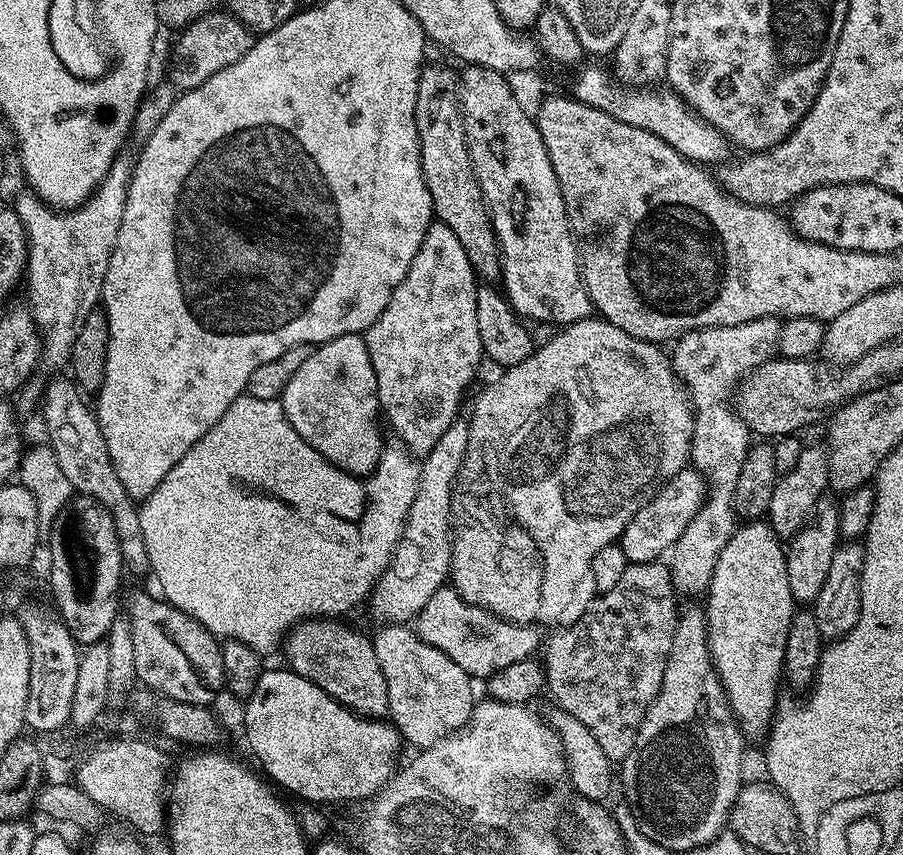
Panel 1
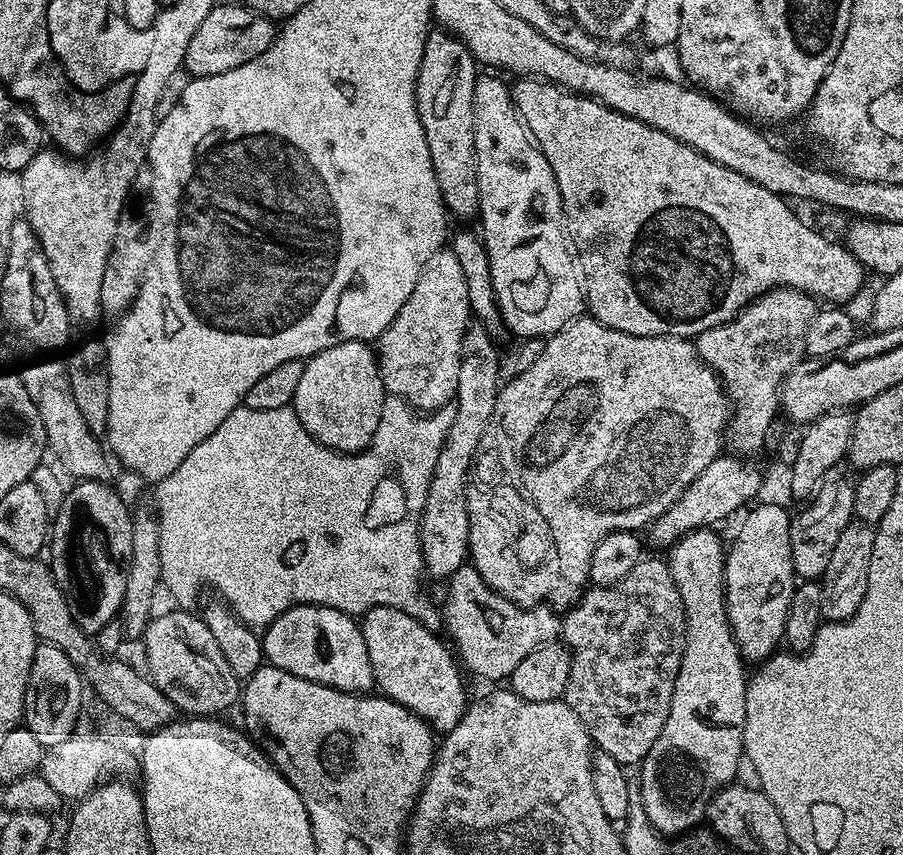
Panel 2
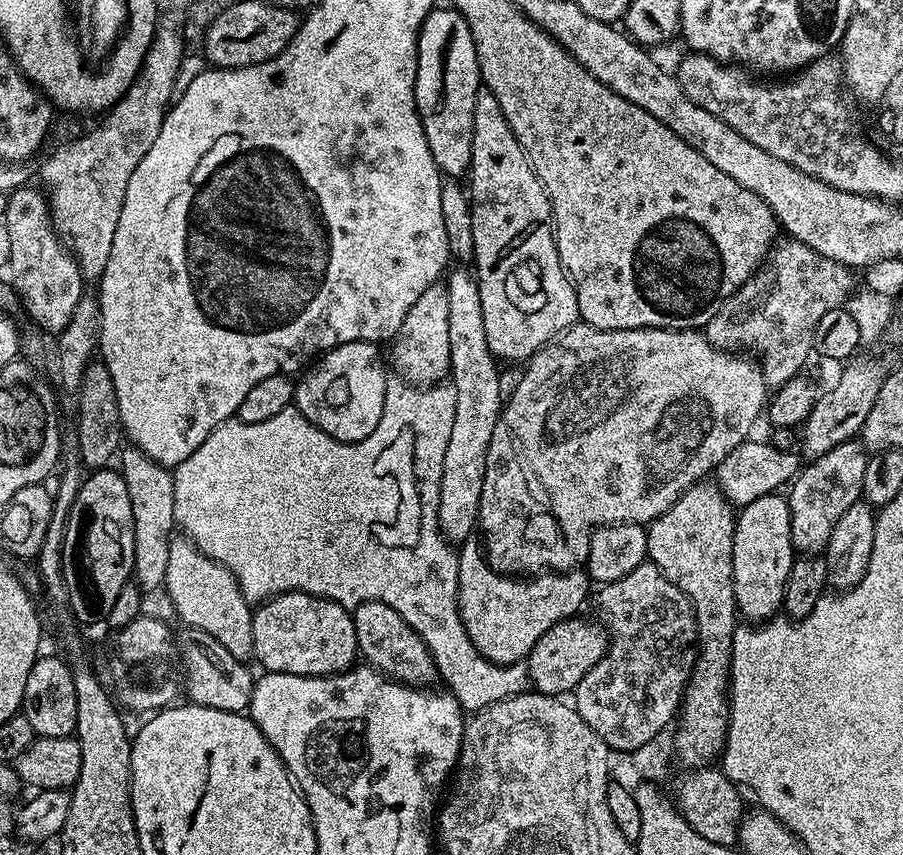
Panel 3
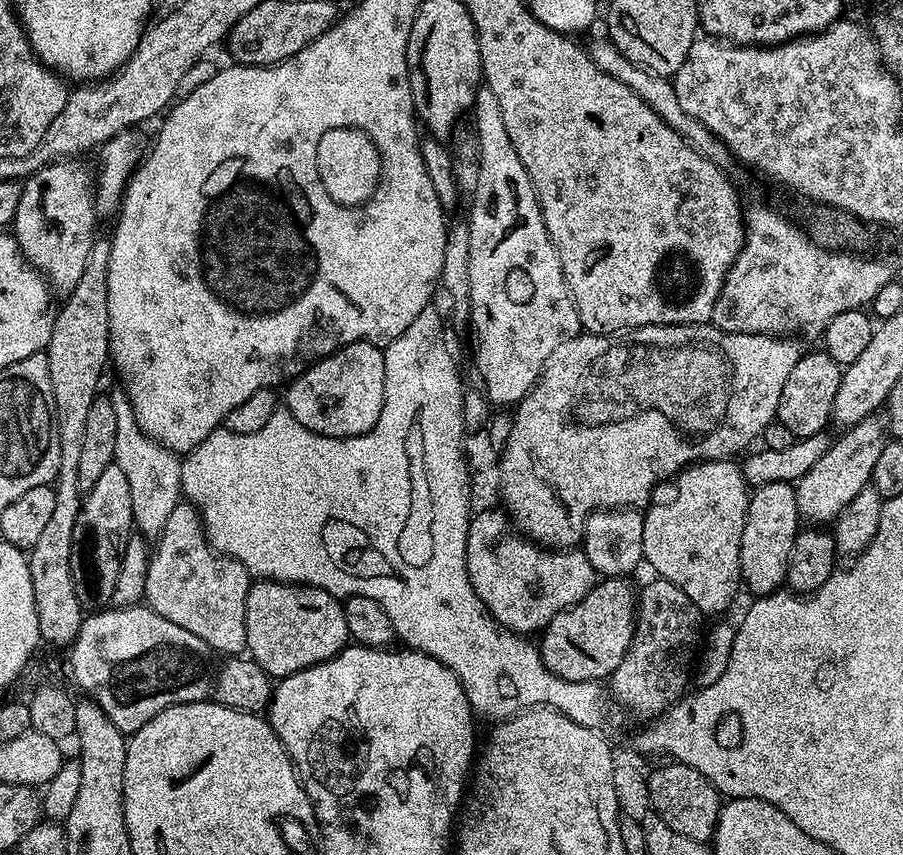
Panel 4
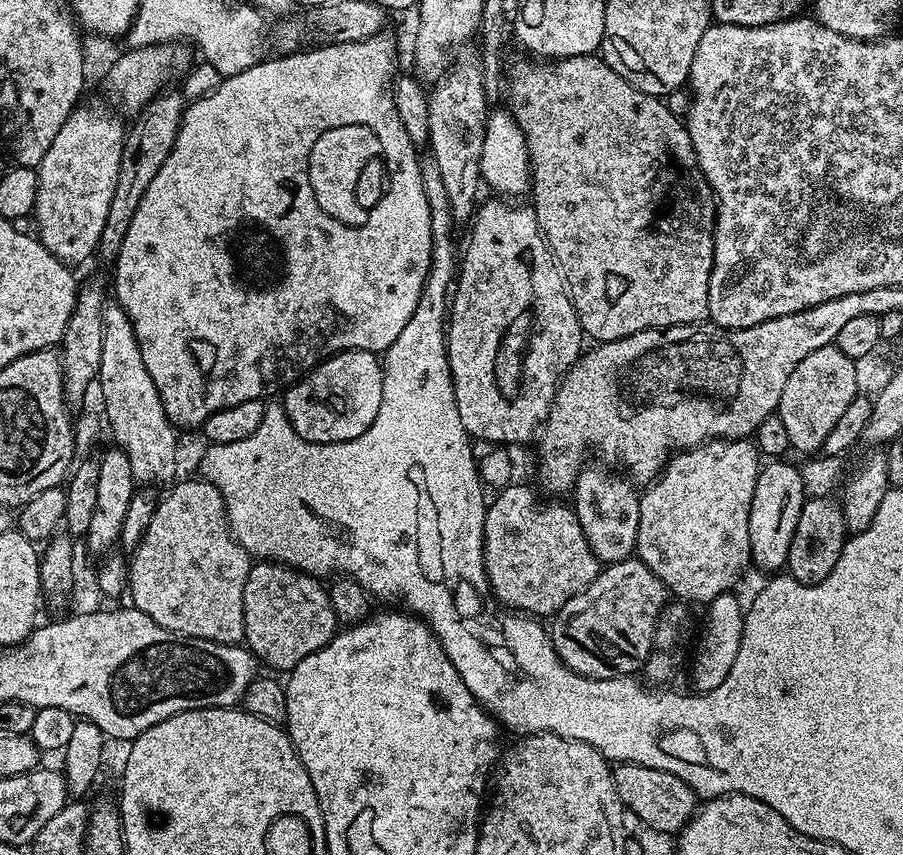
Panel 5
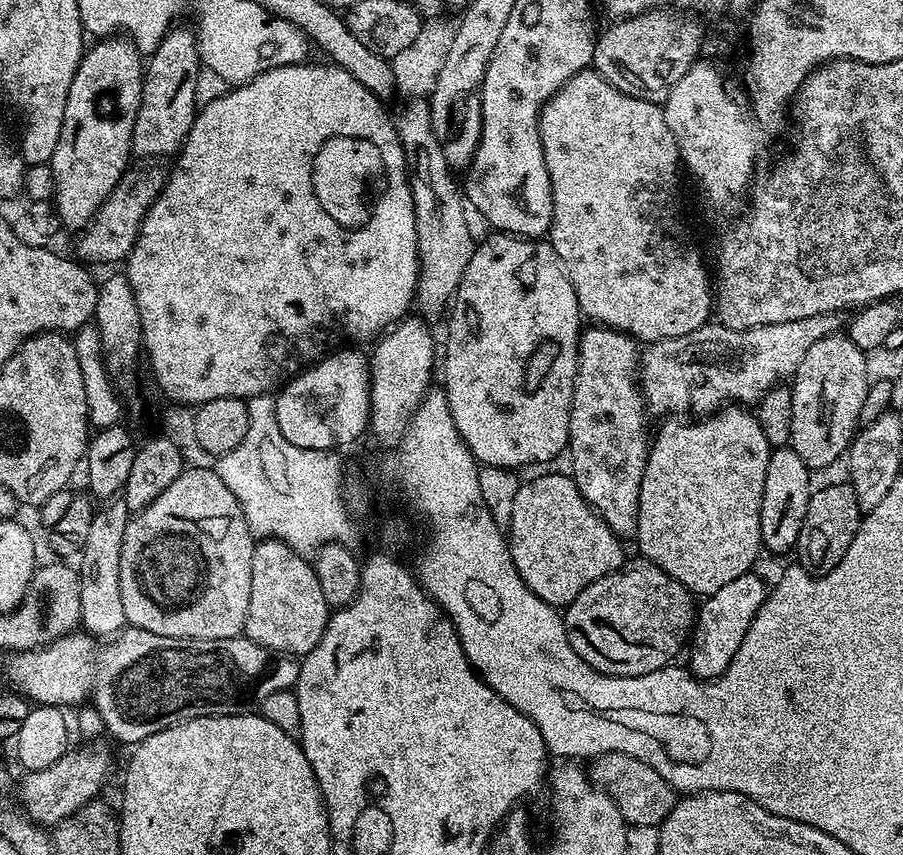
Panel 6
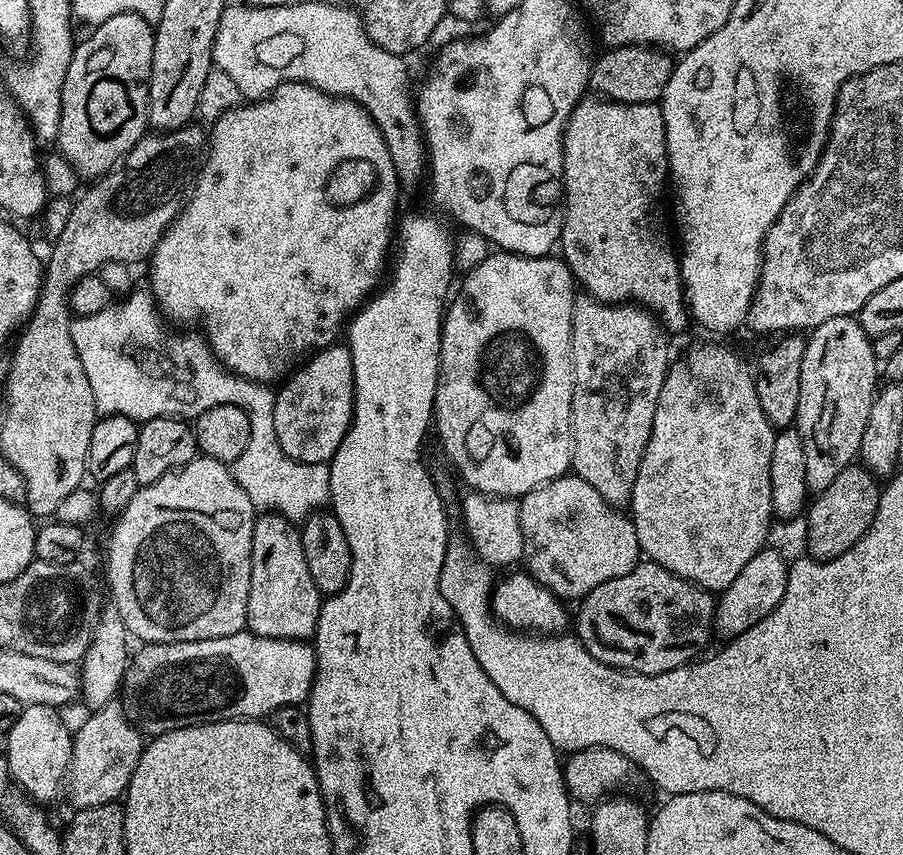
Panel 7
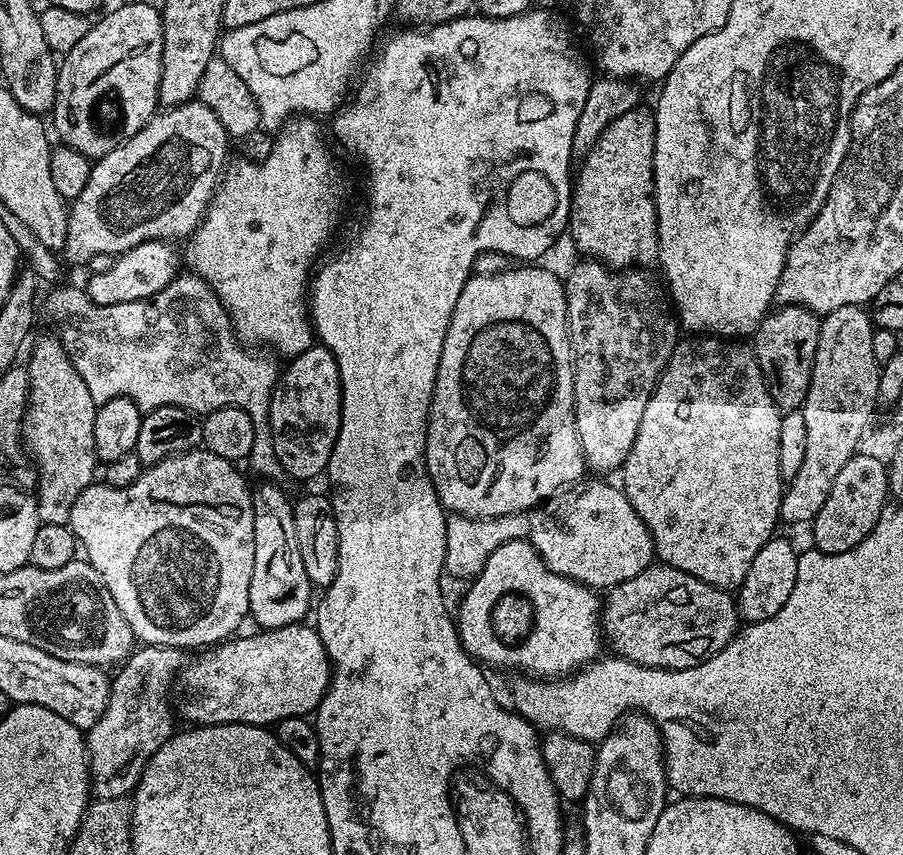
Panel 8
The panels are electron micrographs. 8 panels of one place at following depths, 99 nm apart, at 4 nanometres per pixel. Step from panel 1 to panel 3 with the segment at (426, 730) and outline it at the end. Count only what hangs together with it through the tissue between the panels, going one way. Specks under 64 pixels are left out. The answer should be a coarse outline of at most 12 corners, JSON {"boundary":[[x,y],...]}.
{"boundary":[[386,602],[351,609],[358,652],[397,684],[432,686],[436,663]]}

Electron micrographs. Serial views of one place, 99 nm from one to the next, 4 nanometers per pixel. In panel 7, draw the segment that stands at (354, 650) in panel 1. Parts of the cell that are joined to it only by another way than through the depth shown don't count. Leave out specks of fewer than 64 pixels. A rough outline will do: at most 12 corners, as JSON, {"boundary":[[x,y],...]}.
{"boundary":[[299,527],[252,531],[247,631],[311,641],[322,594]]}

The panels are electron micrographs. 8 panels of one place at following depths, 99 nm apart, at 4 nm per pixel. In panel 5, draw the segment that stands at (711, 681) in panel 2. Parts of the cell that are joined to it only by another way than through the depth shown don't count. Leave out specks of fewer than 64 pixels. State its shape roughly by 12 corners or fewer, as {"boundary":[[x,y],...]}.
{"boundary":[[751,439],[675,453],[635,555],[673,597],[750,568]]}

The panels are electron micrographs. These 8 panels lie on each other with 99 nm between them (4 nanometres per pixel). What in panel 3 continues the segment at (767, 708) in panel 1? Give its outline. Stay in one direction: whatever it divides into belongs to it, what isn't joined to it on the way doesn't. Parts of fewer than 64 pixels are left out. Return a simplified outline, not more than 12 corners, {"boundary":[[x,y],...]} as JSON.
{"boundary":[[783,495],[734,530],[734,598],[748,622],[781,611],[794,549]]}

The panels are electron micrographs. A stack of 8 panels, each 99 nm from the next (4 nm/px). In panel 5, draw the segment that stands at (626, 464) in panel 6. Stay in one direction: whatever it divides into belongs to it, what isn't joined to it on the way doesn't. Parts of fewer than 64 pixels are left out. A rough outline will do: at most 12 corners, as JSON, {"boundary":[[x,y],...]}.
{"boundary":[[603,463],[576,475],[576,517],[601,565],[635,553],[641,493]]}

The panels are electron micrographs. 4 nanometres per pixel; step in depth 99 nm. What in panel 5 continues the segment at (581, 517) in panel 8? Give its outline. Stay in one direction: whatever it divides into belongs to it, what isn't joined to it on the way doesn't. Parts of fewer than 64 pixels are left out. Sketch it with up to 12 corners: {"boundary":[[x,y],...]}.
{"boundary":[[512,482],[484,523],[488,586],[551,618],[602,565],[575,507]]}

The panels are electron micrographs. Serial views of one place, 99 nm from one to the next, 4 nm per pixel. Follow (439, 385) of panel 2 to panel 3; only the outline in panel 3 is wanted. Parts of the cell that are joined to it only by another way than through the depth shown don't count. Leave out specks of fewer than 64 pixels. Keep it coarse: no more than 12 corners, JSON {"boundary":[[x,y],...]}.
{"boundary":[[431,284],[391,341],[410,384],[443,381],[450,366],[450,302]]}

